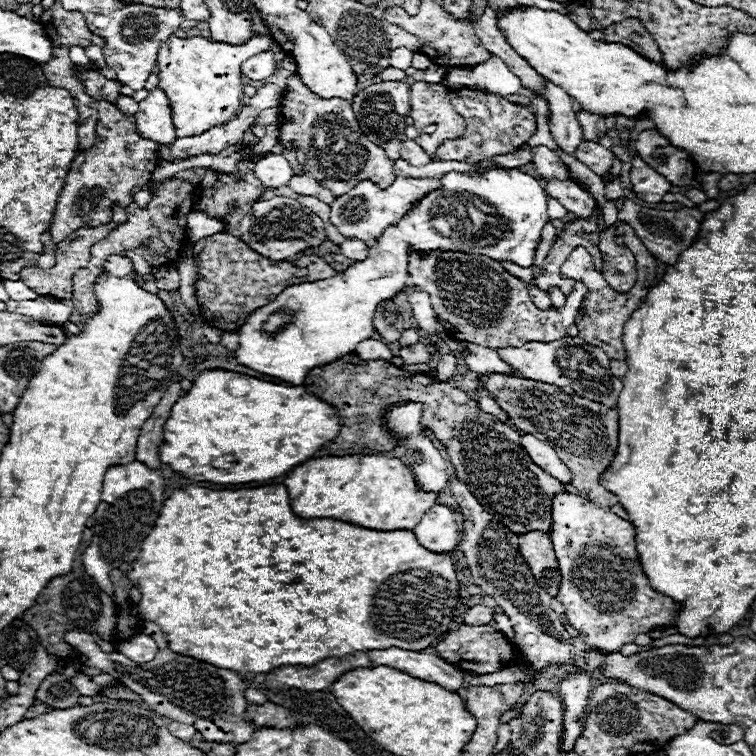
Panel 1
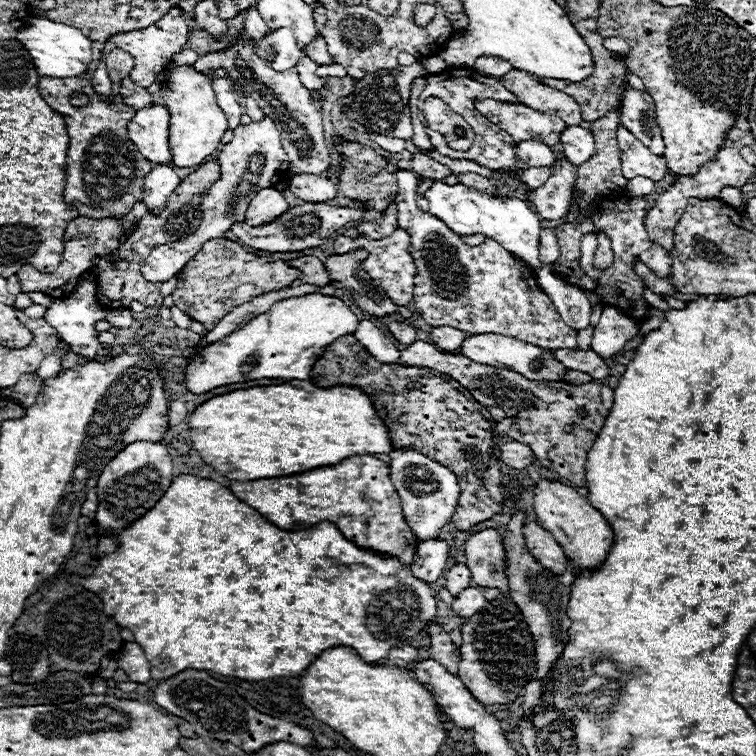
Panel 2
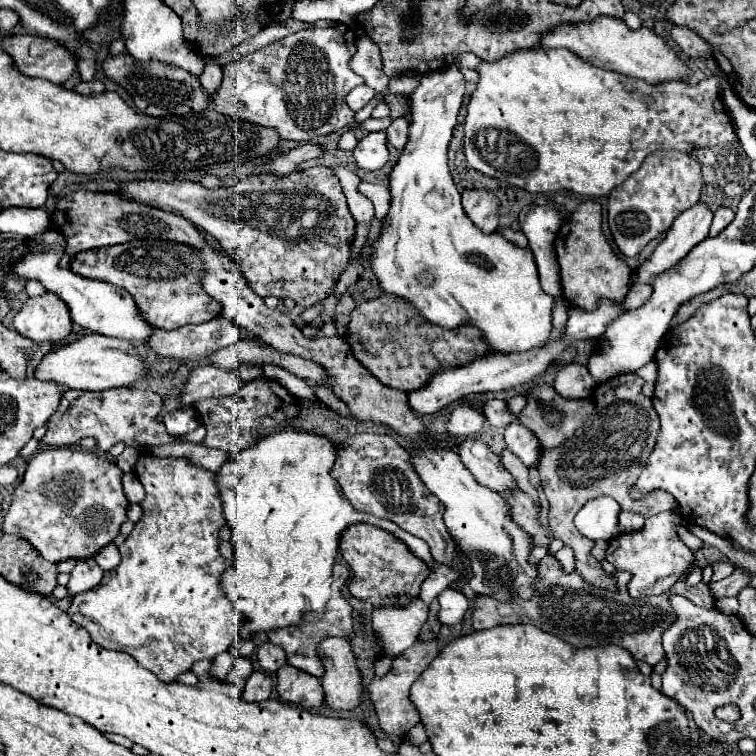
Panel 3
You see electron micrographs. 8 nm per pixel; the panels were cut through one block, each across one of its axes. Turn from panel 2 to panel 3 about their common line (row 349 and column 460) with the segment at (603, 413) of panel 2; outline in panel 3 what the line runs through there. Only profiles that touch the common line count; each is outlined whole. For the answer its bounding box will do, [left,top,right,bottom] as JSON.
[448,402,484,436]

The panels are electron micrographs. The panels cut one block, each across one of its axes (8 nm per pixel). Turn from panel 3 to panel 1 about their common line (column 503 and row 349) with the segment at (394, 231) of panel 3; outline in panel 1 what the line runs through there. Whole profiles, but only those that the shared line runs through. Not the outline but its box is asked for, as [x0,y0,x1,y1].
[234,168,550,384]

